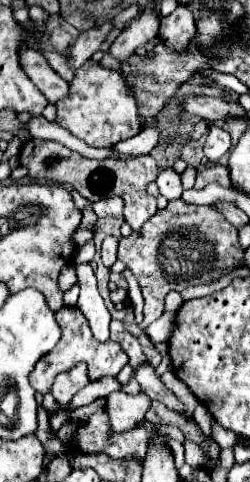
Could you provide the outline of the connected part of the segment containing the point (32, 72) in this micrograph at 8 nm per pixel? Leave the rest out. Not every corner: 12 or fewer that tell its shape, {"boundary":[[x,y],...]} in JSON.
{"boundary":[[23,47],[21,67],[49,103],[69,95],[69,83],[39,51]]}

